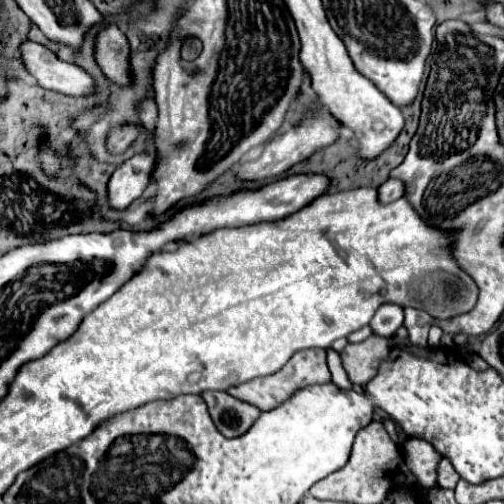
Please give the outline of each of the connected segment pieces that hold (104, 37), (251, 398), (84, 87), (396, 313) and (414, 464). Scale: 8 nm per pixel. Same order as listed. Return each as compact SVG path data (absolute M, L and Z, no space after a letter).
M111 23L97 35L97 63L103 73L121 87L133 85L131 77L131 45L121 29Z
M309 349L309 351L297 351L297 355L293 355L293 359L289 359L289 363L285 363L285 367L281 367L281 371L261 377L261 379L253 379L249 383L241 383L237 387L231 387L229 393L237 399L243 399L243 401L259 407L261 411L271 411L275 407L279 407L281 401L287 401L291 395L295 395L299 389L309 387L309 385L329 383L329 381L331 381L331 373L327 369L325 351Z
M27 41L21 47L27 71L39 81L41 87L69 95L69 97L91 97L97 93L95 79L79 65L61 61L45 45Z
M387 303L387 305L381 305L375 313L375 317L371 319L371 329L375 335L381 335L381 337L391 337L395 335L395 331L403 326L404 311L395 303Z
M407 439L405 441L405 461L409 469L415 473L419 483L423 487L435 487L437 485L437 463L441 461L441 455L427 443L425 439Z

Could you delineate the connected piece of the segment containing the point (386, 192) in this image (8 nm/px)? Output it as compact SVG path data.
M387 179L381 187L379 187L379 201L381 203L393 203L399 197L403 197L405 187L399 179Z

